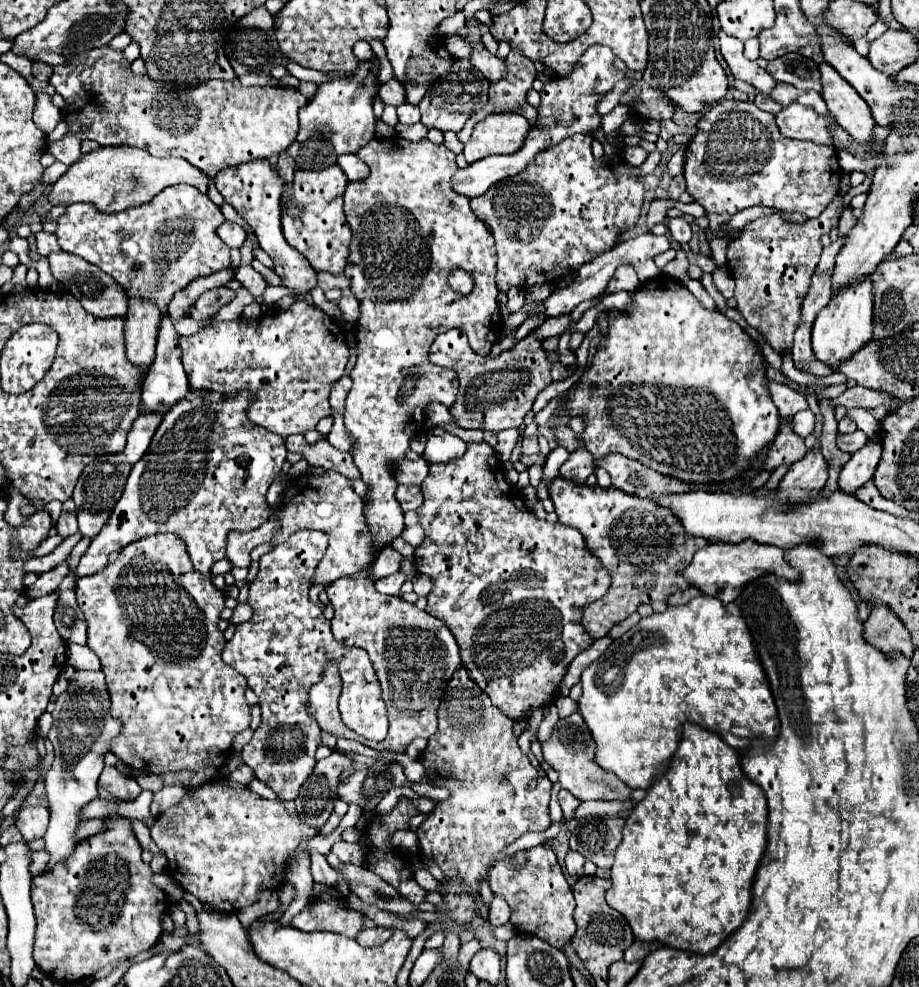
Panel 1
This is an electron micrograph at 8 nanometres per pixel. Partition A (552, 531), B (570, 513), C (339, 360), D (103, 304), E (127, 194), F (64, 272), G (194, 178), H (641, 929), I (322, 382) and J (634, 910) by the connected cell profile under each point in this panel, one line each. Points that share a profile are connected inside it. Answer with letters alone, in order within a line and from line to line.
A
B
C I
D F
E G
H J

